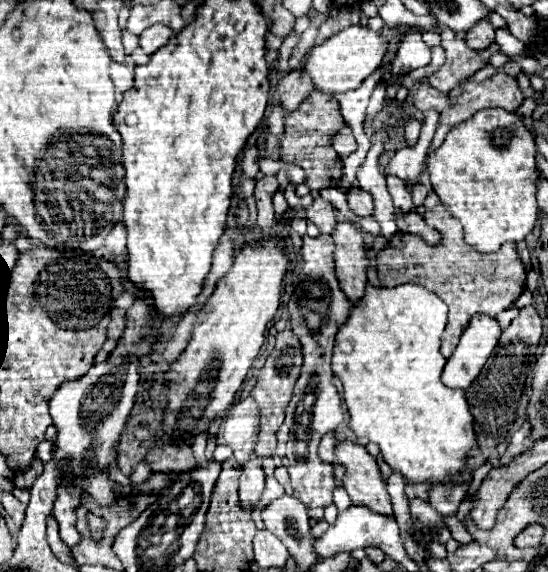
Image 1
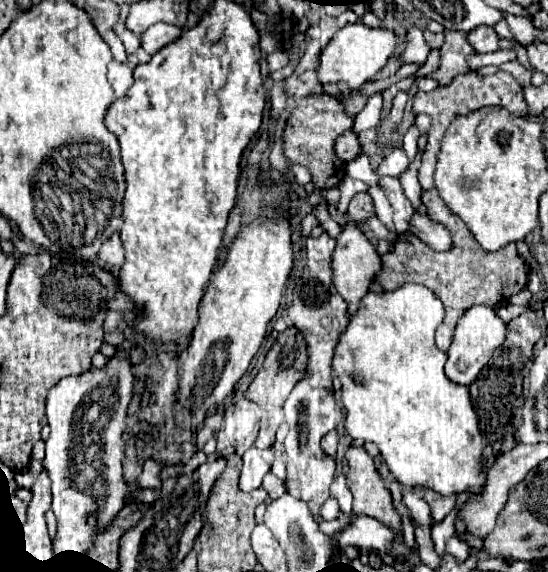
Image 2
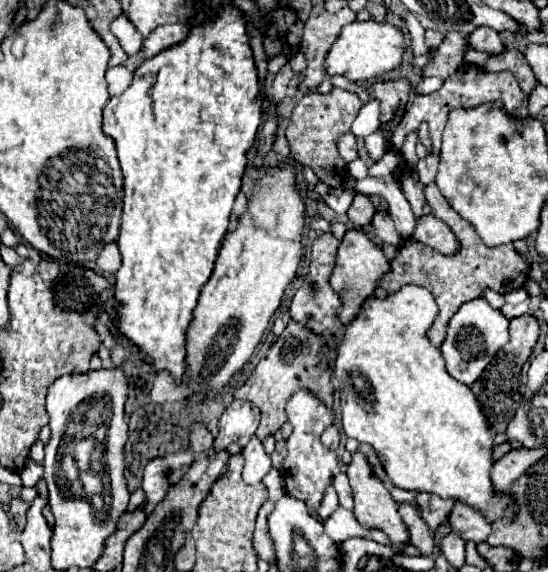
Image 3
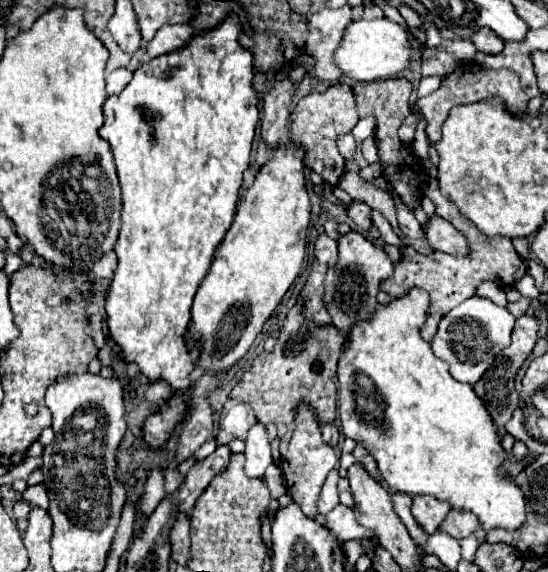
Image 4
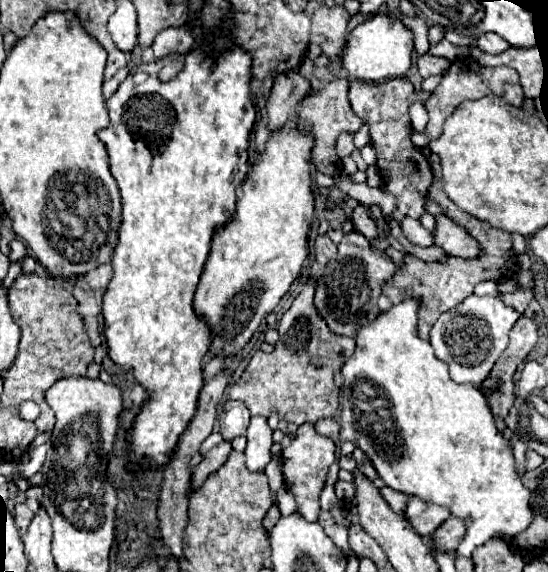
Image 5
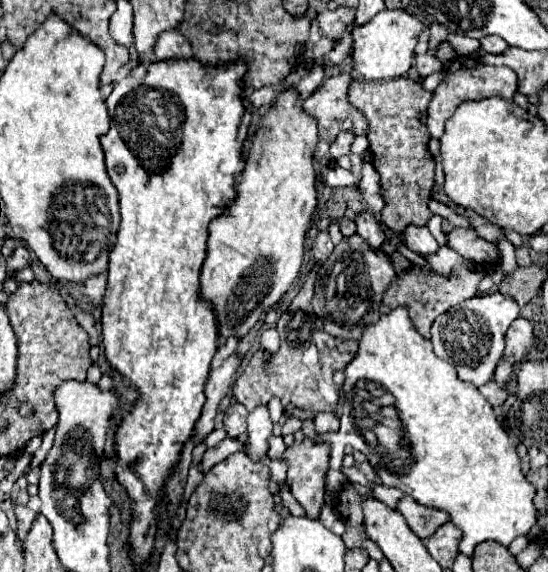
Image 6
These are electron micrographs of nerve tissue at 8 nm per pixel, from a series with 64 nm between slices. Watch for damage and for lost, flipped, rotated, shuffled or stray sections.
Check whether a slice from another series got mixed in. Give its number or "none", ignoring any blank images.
none

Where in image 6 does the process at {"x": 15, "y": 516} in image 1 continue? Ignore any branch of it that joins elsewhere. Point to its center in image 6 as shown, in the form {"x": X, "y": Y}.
{"x": 26, "y": 518}

